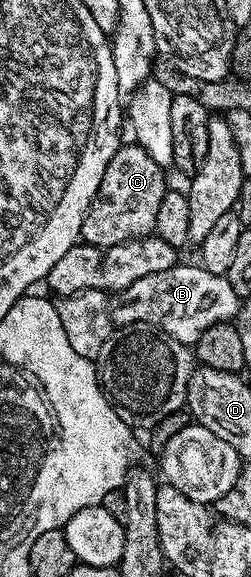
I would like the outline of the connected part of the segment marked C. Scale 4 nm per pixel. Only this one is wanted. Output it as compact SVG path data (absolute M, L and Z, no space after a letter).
M129 141L121 145L114 157L110 157L98 193L84 214L80 239L92 247L106 248L153 234L158 221L158 205L162 205L166 190L164 175L165 168L160 167L139 143Z

